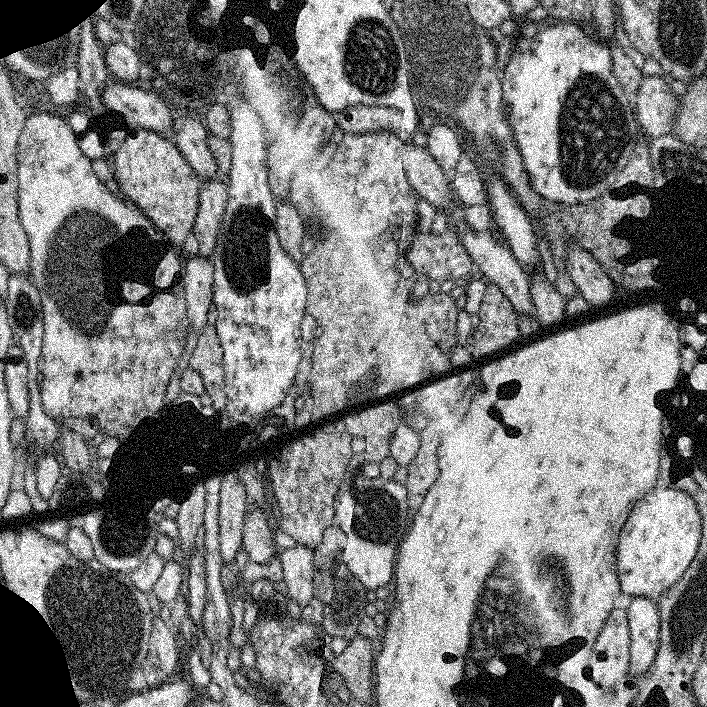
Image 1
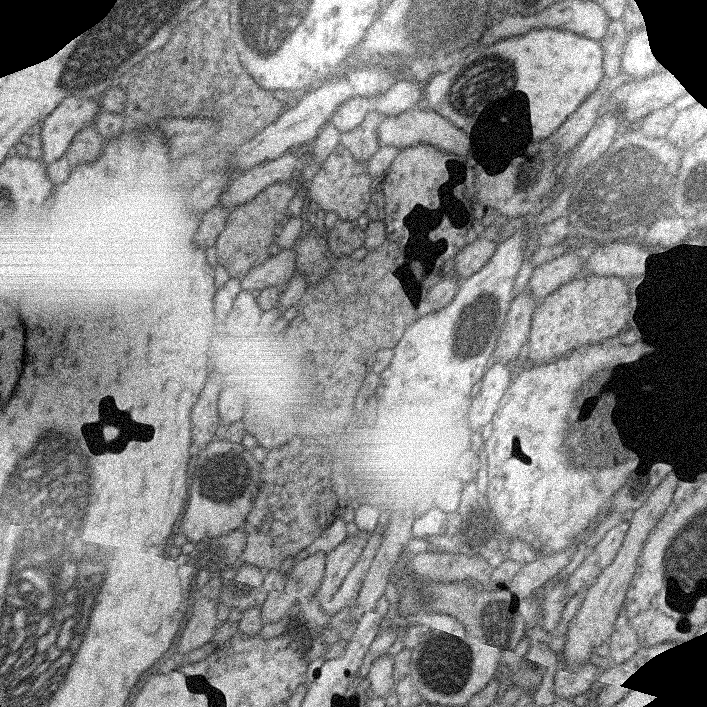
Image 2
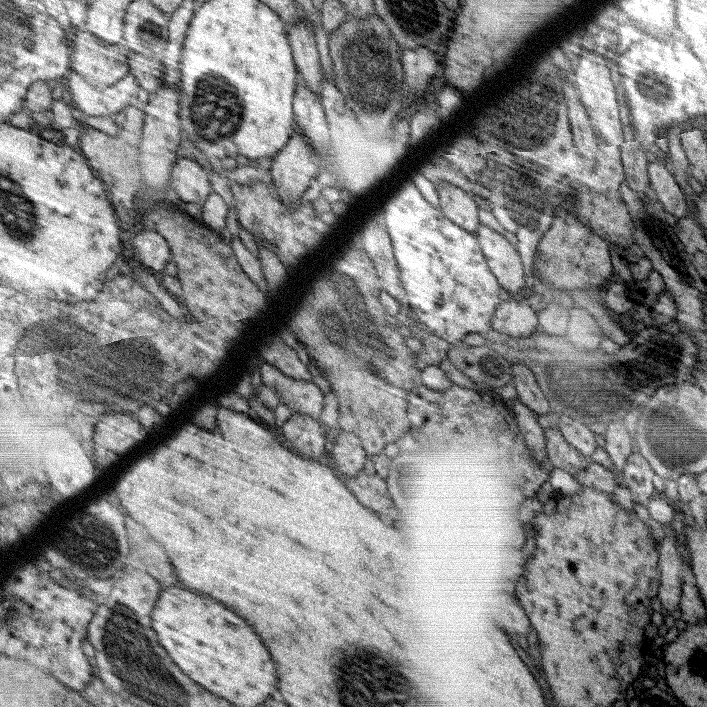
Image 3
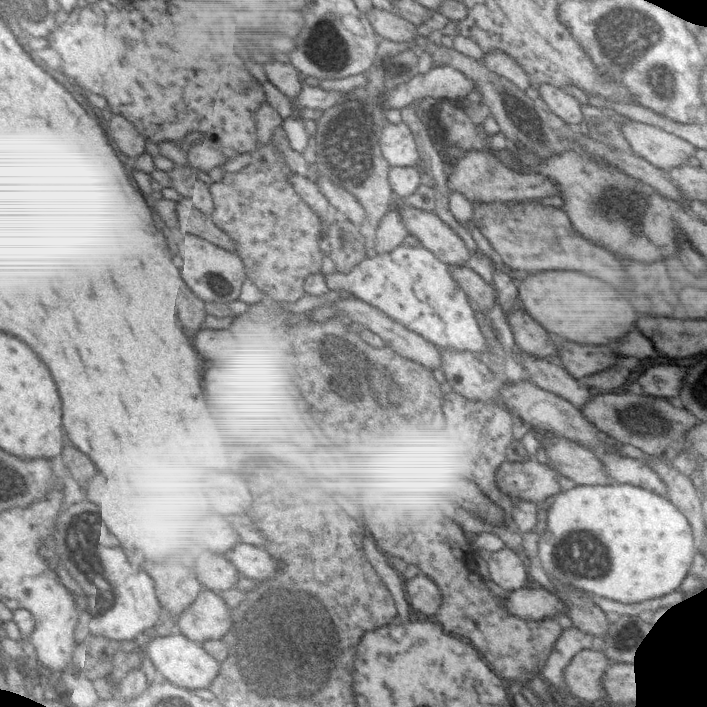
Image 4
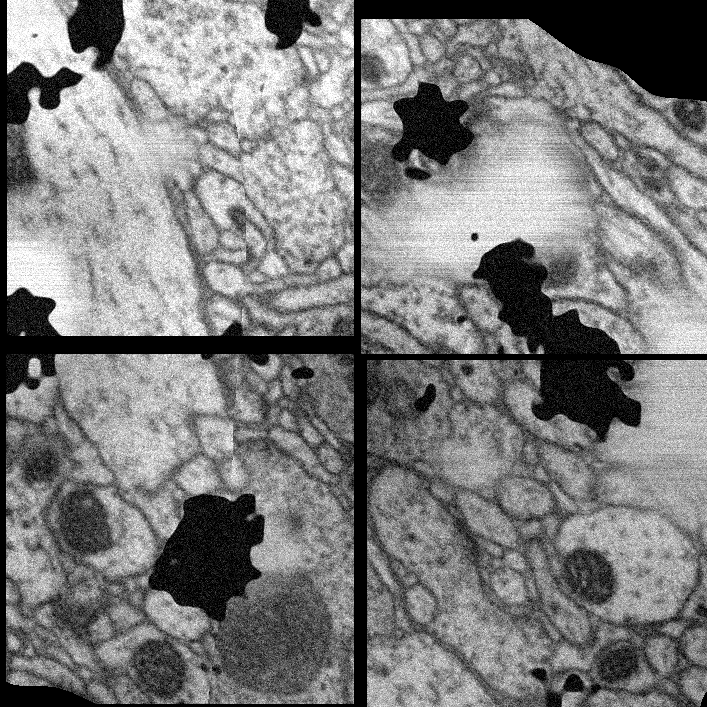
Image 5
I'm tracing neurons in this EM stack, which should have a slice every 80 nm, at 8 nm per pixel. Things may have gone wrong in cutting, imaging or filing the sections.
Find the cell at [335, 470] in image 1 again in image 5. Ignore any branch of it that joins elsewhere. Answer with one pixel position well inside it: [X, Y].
[287, 179]

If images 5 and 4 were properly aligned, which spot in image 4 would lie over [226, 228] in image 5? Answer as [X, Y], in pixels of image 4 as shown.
[208, 291]

